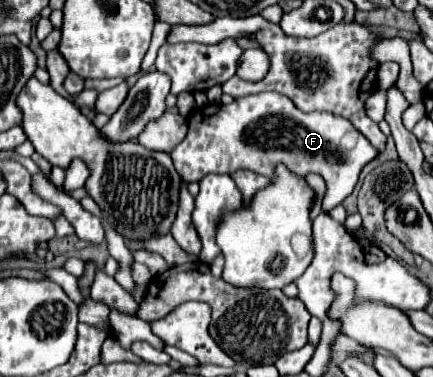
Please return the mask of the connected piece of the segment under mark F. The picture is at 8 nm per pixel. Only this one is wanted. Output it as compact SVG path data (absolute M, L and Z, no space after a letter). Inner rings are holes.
M257 93L231 101L229 105L207 105L197 109L189 117L189 133L187 137L171 151L171 159L175 169L183 177L185 183L201 181L201 177L209 173L233 173L237 169L249 169L265 177L275 177L275 167L287 165L287 169L299 177L307 177L309 173L317 173L325 181L325 197L321 201L323 211L331 211L341 205L345 197L349 197L357 185L361 169L379 155L365 135L361 135L349 119L343 119L335 113L303 113L299 111L289 97L279 93Z

